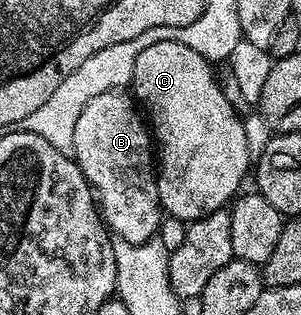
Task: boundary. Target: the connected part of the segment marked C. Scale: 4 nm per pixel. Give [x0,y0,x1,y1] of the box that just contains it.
[131,40,253,223]

